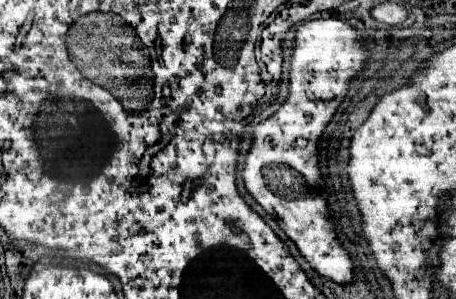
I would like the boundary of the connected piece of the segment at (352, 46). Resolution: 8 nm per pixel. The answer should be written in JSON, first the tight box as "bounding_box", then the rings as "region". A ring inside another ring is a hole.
{"bounding_box":[242,17,364,283],"region":[[[330,17],[300,23],[292,41],[288,97],[272,117],[254,127],[242,171],[244,187],[256,203],[276,219],[310,267],[336,283],[352,281],[352,261],[336,239],[328,221],[326,197],[316,187],[320,179],[316,147],[324,127],[342,103],[350,79],[356,77],[364,61],[362,35],[344,21]]]}

